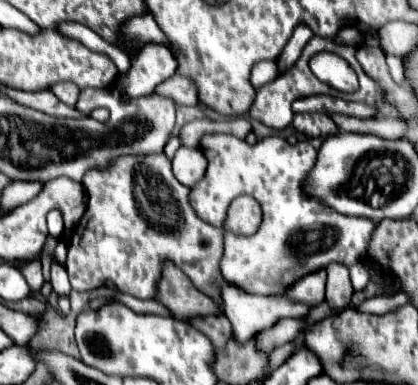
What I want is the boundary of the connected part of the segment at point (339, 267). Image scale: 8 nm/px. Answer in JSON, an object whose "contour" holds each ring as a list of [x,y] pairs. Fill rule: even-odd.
{"contour":[[[330,264],[328,268],[328,286],[326,286],[326,302],[334,310],[342,310],[350,306],[352,284],[348,276],[348,268],[344,264]]]}

